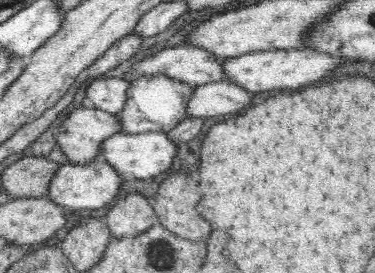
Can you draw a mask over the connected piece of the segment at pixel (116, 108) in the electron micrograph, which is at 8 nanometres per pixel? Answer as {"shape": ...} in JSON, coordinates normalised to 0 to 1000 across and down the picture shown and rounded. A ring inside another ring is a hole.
{"shape":[[[264,282],[237,300],[229,330],[232,374],[243,392],[312,421],[328,388],[347,304],[315,282]]]}

